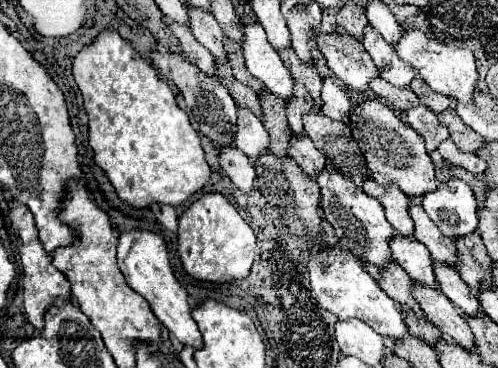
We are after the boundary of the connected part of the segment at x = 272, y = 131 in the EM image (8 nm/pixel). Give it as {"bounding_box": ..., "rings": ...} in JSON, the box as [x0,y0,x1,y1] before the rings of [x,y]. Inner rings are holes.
{"bounding_box":[258,90,292,158],"rings":[[[262,90],[258,96],[260,96],[260,106],[262,106],[262,124],[268,130],[272,152],[278,158],[284,158],[288,156],[288,140],[292,134],[286,120],[286,100],[276,98],[268,90]]]}

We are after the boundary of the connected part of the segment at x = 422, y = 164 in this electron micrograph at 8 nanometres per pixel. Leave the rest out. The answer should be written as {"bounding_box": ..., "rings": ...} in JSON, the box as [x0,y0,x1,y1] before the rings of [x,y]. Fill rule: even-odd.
{"bounding_box":[350,98,438,196],"rings":[[[366,98],[360,104],[352,104],[350,130],[366,158],[366,166],[378,184],[396,184],[406,196],[424,196],[426,192],[438,188],[434,164],[420,134],[416,134],[412,126],[408,126],[390,106],[382,104],[378,98]]]}

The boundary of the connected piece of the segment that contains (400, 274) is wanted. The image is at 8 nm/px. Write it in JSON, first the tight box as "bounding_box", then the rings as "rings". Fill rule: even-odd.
{"bounding_box":[380,262,422,316],"rings":[[[390,262],[388,266],[380,268],[380,286],[392,300],[408,306],[416,316],[422,316],[418,302],[410,294],[412,278],[404,272],[402,266],[398,266],[398,262]]]}

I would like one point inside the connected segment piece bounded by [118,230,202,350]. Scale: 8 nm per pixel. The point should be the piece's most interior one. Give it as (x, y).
(142, 256)

